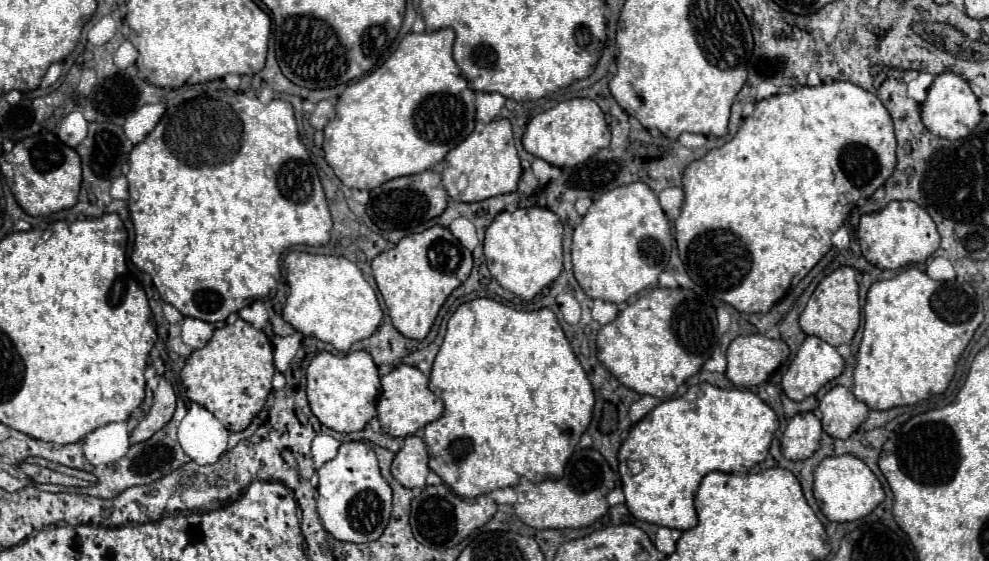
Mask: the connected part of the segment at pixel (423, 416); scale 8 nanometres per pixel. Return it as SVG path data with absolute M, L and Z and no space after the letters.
M400 364L392 368L390 374L380 378L382 382L382 396L376 402L378 408L378 420L386 434L390 436L410 436L418 428L424 428L428 422L434 422L438 416L442 416L444 404L442 400L430 392L428 378L416 368L408 364Z

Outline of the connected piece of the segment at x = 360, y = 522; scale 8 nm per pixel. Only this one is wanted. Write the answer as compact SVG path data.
M342 442L338 456L318 470L318 514L336 540L342 542L372 542L378 540L390 522L392 488L382 478L376 454L366 442Z

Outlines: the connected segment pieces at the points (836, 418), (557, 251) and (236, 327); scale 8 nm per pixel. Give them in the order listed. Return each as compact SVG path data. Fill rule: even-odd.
M834 386L822 400L822 428L832 438L848 438L868 416L868 406L854 398L844 386Z
M530 206L518 208L514 212L500 212L488 226L484 238L484 258L490 274L502 288L510 290L522 300L532 300L541 293L544 286L552 284L562 272L562 234L564 226L560 218L548 208Z
M238 318L236 324L216 328L210 342L188 356L180 378L186 388L186 396L192 402L214 412L230 432L240 432L248 428L252 418L264 408L266 396L272 390L274 372L276 368L268 336Z

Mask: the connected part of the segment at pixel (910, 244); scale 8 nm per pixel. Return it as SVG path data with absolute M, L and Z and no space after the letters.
M890 202L878 212L864 214L858 226L858 240L864 258L874 266L888 270L926 262L926 258L940 246L940 234L934 220L914 202Z

